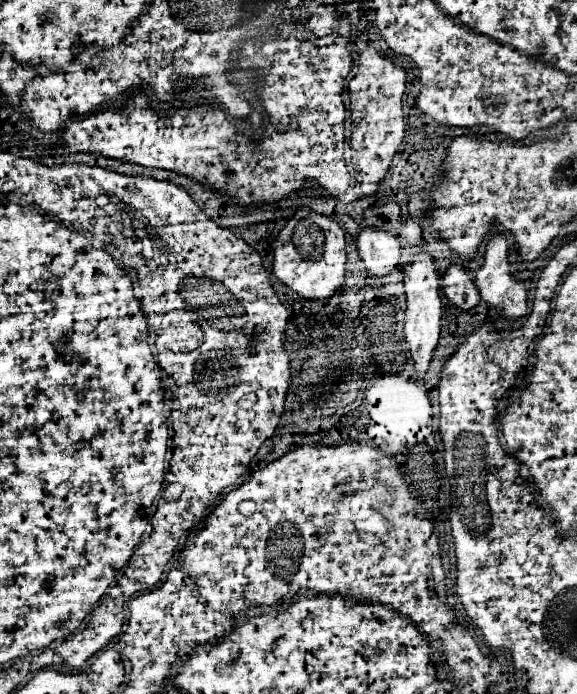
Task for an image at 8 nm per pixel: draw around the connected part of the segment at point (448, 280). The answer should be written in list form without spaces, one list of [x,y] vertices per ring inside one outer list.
[[[451,265],[441,277],[441,287],[449,301],[455,303],[459,309],[469,311],[481,301],[479,289],[473,281],[473,271],[463,265]]]

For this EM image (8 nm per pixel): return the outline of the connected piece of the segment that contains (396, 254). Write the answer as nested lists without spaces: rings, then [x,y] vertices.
[[[363,227],[357,237],[357,247],[371,275],[387,275],[401,263],[401,245],[397,237],[379,227]]]

